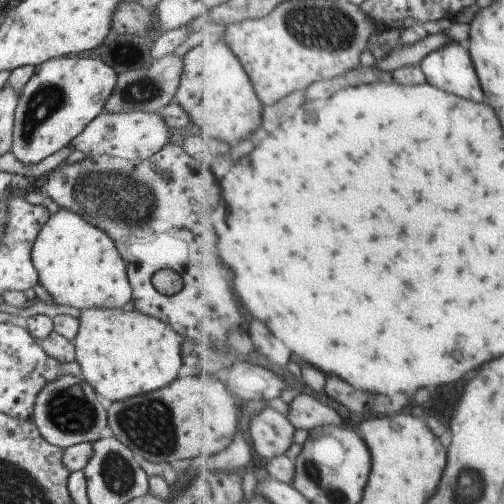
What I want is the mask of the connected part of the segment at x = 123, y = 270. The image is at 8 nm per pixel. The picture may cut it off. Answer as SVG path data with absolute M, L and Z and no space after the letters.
M59 208L50 214L40 228L31 250L32 262L38 272L39 283L50 294L54 304L84 308L125 308L132 300L132 287L127 268L114 240L74 210Z

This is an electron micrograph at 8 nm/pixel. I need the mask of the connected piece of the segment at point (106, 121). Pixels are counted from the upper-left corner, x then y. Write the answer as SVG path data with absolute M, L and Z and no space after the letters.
M103 110L74 140L68 142L68 146L75 151L85 154L85 158L97 156L111 156L123 158L129 161L148 160L160 152L160 148L175 138L168 133L160 112L146 112L142 110L128 110L126 112L108 112Z

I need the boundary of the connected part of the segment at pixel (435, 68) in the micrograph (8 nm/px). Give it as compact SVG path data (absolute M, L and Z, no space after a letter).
M452 40L446 47L430 53L420 64L432 86L482 104L488 100L467 43Z

